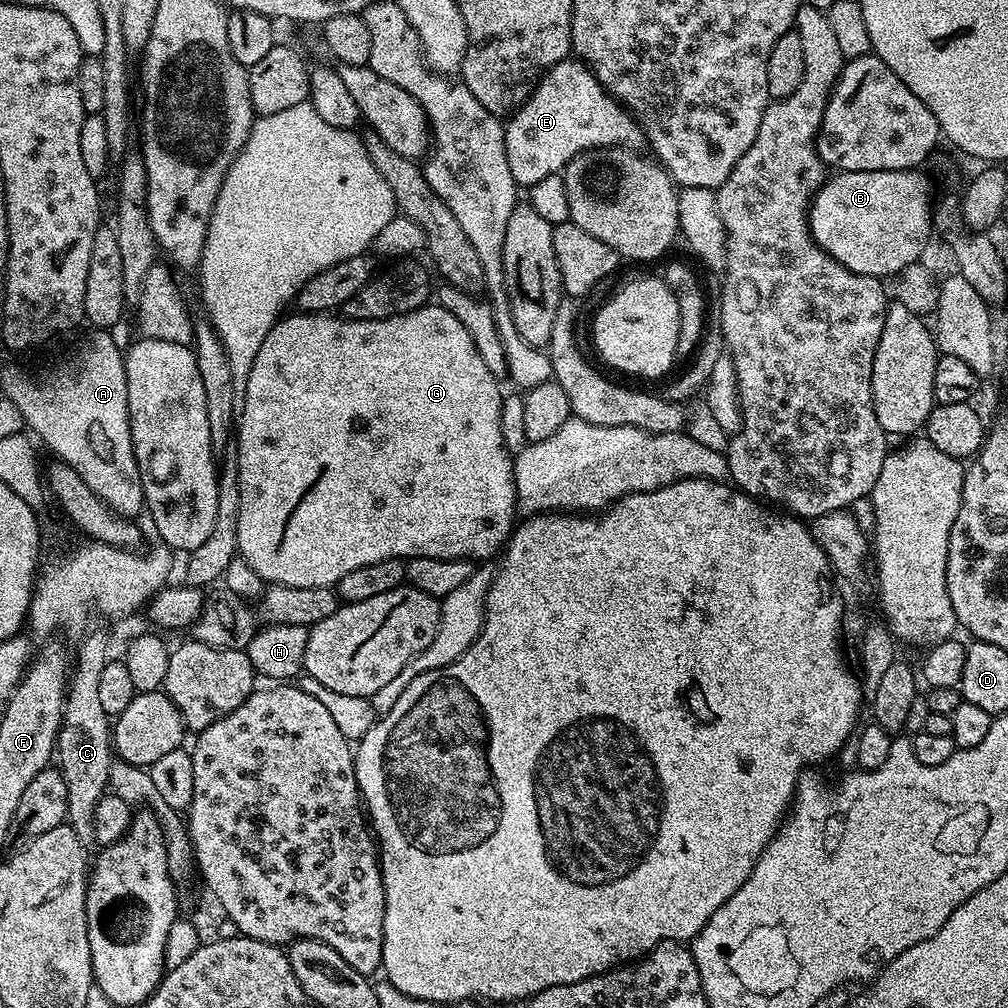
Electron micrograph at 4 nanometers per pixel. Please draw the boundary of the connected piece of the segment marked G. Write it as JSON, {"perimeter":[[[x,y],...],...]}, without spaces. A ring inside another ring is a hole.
{"perimeter":[[[429,302],[401,316],[381,320],[353,320],[340,314],[285,315],[266,334],[246,390],[238,408],[238,423],[234,428],[234,447],[238,462],[240,509],[238,510],[238,556],[269,585],[330,588],[339,585],[350,570],[362,570],[383,560],[399,560],[414,556],[439,560],[488,562],[508,543],[518,520],[516,484],[512,473],[513,453],[502,442],[501,381],[482,362],[470,330],[439,303]]]}

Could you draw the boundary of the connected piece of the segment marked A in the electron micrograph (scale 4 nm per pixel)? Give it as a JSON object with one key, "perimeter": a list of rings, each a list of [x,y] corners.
{"perimeter":[[[107,330],[91,334],[69,360],[45,376],[31,376],[24,368],[6,369],[2,392],[18,406],[25,425],[32,427],[31,435],[40,436],[59,463],[78,470],[82,482],[119,516],[136,518],[145,503],[128,421],[124,352],[114,346]]]}

